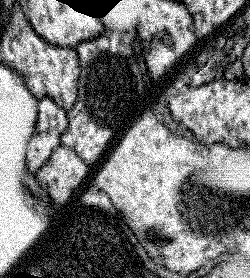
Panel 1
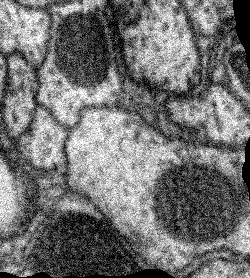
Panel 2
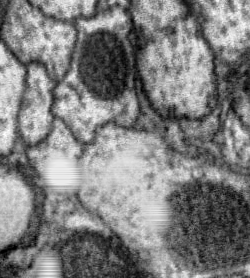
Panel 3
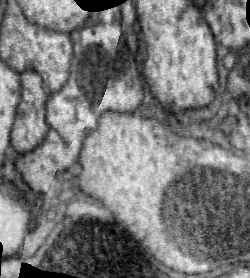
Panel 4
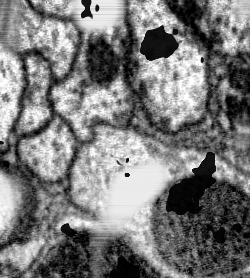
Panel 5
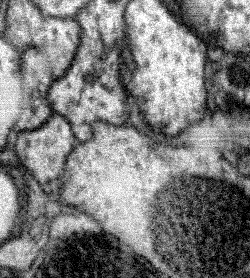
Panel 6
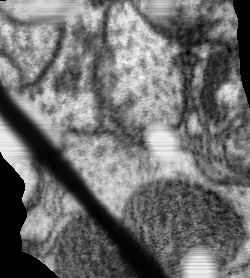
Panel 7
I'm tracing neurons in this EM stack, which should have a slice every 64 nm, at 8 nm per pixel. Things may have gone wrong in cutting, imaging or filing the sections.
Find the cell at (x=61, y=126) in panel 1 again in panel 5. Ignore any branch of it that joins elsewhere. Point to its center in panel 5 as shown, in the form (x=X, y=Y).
(x=36, y=114)

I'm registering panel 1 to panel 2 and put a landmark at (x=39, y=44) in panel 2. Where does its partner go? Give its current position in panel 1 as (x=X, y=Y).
(x=68, y=84)

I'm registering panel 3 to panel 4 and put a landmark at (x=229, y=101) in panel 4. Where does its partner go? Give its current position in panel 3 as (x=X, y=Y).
(x=224, y=114)

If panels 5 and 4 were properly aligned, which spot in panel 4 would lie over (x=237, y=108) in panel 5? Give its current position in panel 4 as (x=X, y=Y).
(x=242, y=95)

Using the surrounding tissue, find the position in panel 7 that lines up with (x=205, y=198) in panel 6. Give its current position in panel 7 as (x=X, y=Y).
(x=179, y=205)

